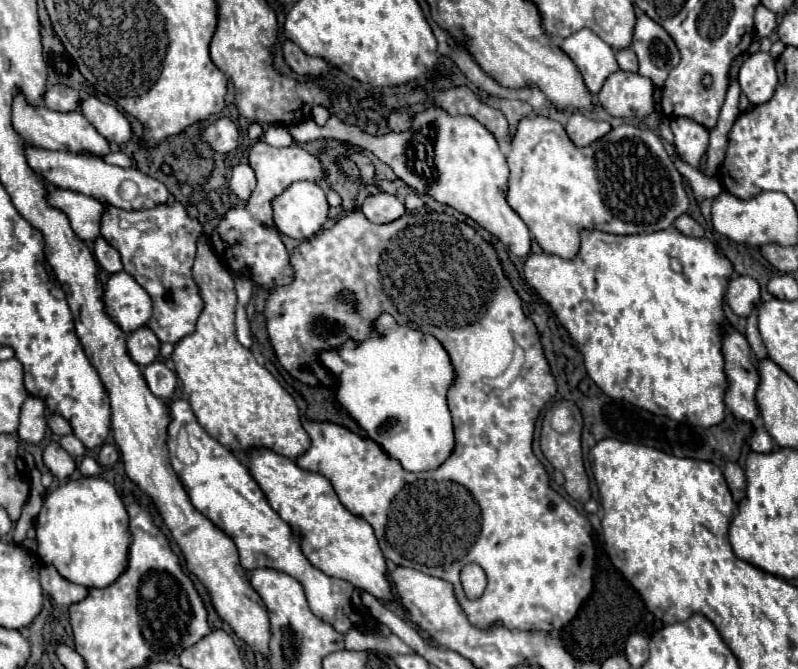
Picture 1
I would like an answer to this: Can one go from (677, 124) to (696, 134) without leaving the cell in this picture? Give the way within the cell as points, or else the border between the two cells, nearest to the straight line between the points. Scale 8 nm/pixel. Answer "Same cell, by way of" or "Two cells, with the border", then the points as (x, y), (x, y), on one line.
Same cell, by way of (688, 125)

